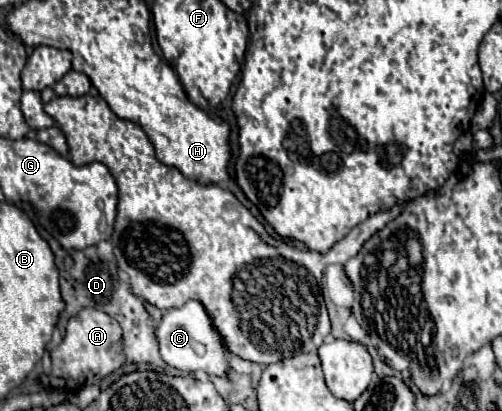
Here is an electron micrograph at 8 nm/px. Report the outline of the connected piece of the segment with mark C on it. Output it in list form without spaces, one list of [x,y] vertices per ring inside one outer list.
[[[189,300],[183,308],[165,310],[161,324],[155,328],[155,336],[159,342],[161,358],[177,370],[185,372],[203,370],[215,376],[225,376],[225,372],[229,370],[227,366],[229,352],[223,348],[223,340],[215,336],[215,328],[211,328],[211,318],[207,316],[207,312],[203,312],[203,304],[199,304],[197,300]]]

